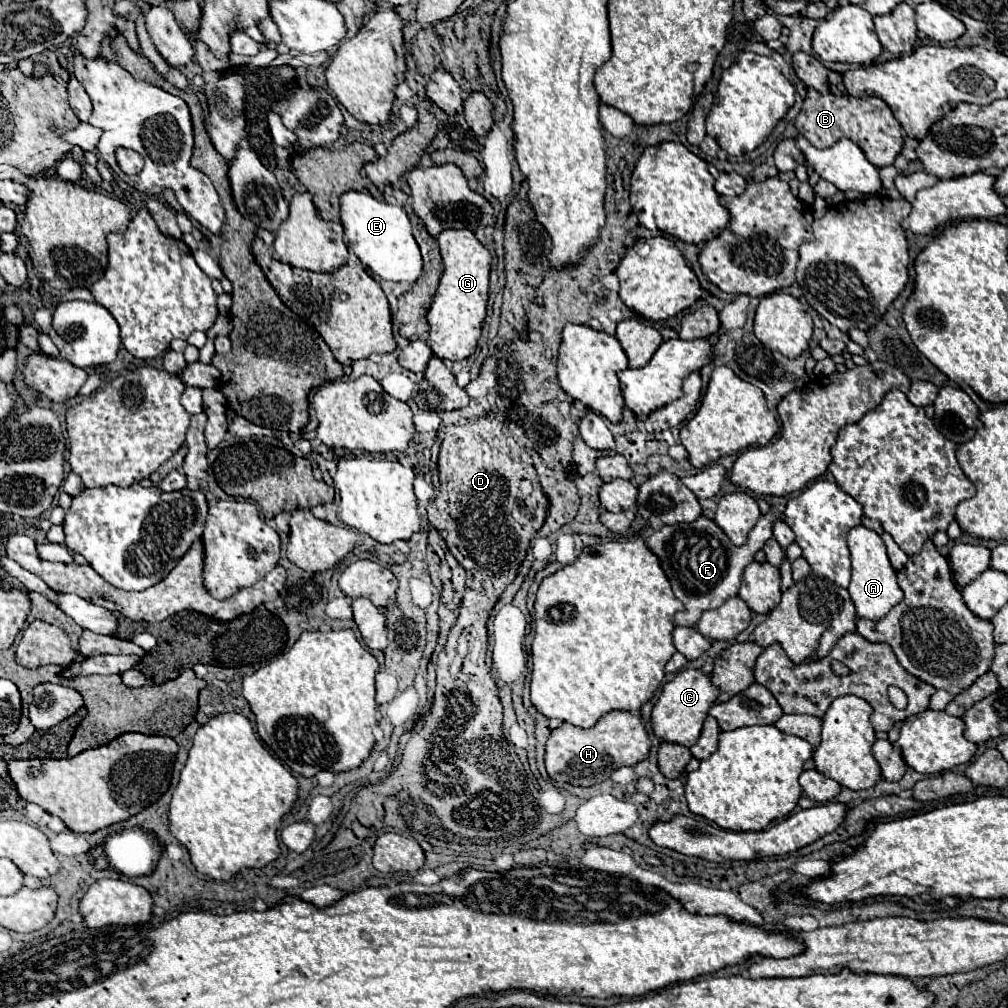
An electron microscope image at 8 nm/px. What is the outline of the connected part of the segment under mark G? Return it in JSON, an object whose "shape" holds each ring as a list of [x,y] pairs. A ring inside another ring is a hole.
{"shape":[[[446,229],[438,235],[438,245],[444,261],[440,287],[428,311],[430,323],[430,349],[440,359],[460,361],[474,353],[480,339],[482,323],[486,317],[488,277],[490,277],[490,251],[468,229]]]}

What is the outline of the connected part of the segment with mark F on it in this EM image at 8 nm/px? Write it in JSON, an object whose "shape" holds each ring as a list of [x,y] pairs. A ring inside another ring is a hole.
{"shape":[[[770,511],[768,515],[762,515],[756,523],[756,527],[750,531],[746,545],[736,547],[726,533],[706,517],[698,517],[692,523],[682,523],[682,525],[664,525],[662,529],[654,531],[648,539],[646,545],[648,549],[658,557],[674,595],[682,605],[686,607],[686,613],[678,613],[674,617],[676,625],[686,625],[694,627],[702,613],[708,609],[720,607],[726,599],[736,597],[740,583],[742,583],[742,573],[744,567],[754,561],[754,553],[764,547],[764,543],[772,537],[772,525],[776,519],[782,519],[782,515]],[[676,559],[680,565],[680,577],[676,577]]]}

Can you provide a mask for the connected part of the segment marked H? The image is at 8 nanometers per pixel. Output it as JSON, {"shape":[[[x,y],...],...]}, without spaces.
{"shape":[[[610,711],[600,717],[590,729],[580,729],[570,723],[562,723],[552,729],[546,741],[546,771],[556,783],[570,783],[574,787],[592,787],[606,781],[616,769],[636,765],[648,757],[650,739],[640,715],[628,711]]]}

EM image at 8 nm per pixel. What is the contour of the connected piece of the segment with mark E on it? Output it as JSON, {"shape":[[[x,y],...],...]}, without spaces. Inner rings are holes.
{"shape":[[[346,191],[340,197],[340,207],[344,243],[374,275],[396,283],[414,283],[422,275],[422,257],[418,243],[412,235],[412,223],[400,205],[376,201],[370,193]]]}

